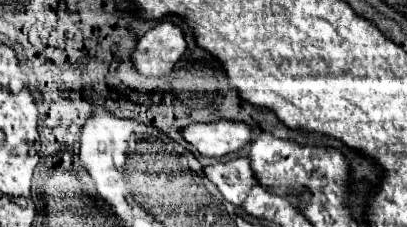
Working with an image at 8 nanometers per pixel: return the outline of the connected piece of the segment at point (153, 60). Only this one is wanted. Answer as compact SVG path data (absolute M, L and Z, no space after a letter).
M158 22L136 44L130 60L144 76L166 76L186 52L186 40L180 26Z

